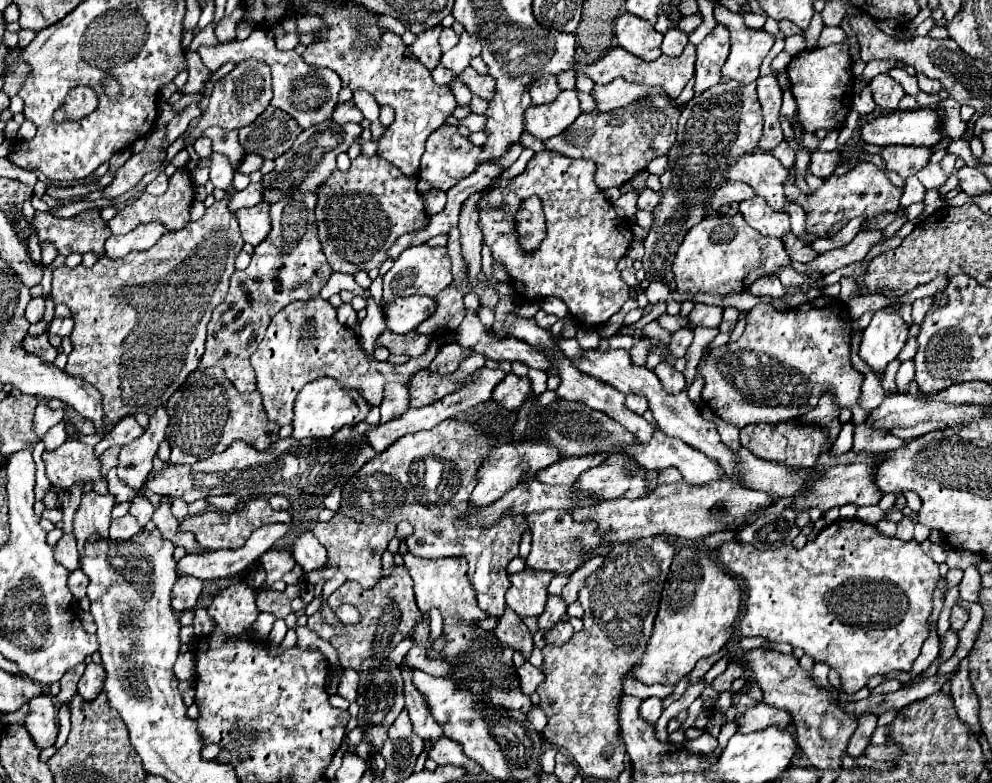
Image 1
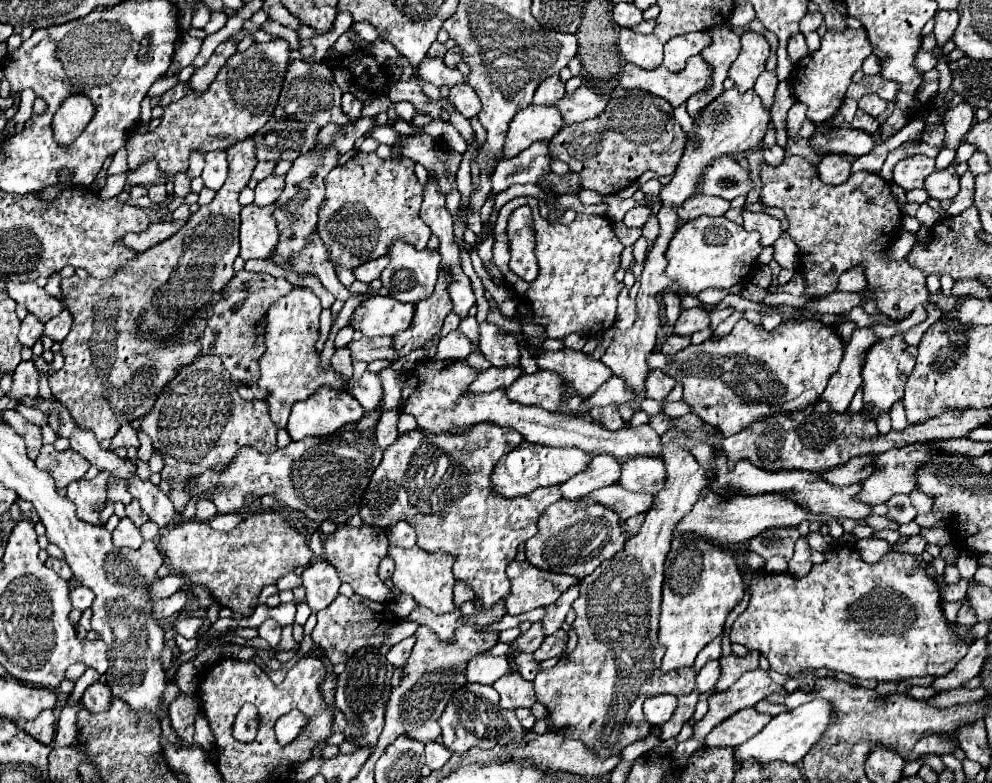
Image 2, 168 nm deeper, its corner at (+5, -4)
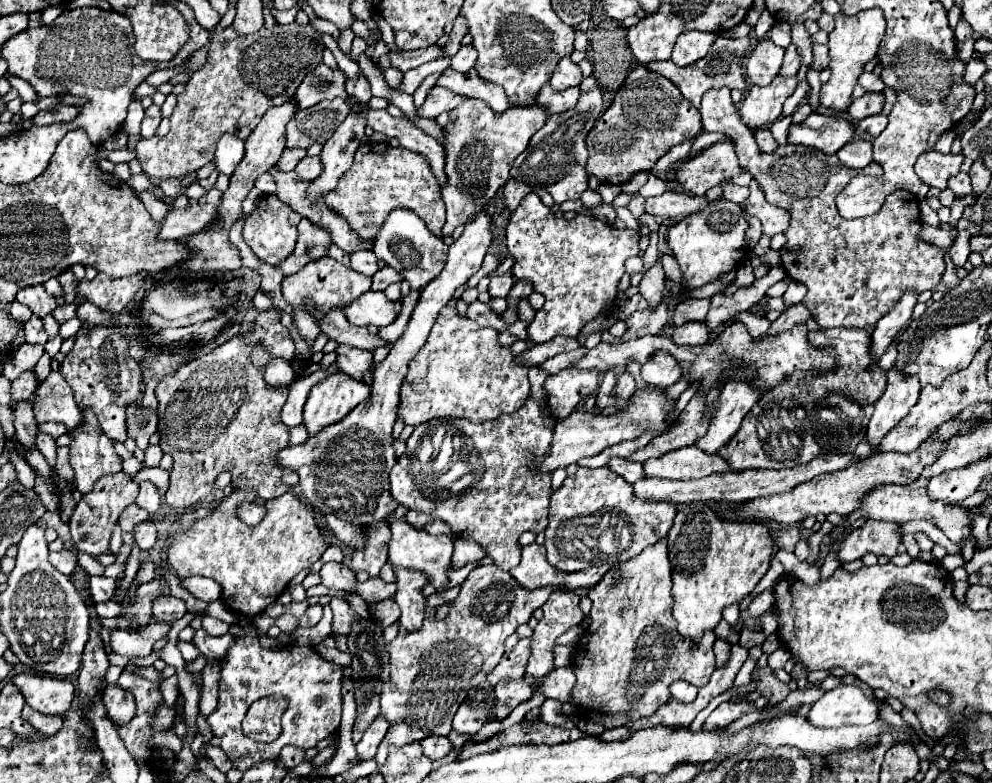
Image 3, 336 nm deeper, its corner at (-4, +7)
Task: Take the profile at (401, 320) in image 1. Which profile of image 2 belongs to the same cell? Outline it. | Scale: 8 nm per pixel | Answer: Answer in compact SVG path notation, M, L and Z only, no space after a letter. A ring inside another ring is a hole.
M369 296L369 300L353 312L351 326L361 330L365 336L395 336L409 328L411 316L415 316L415 304L405 304L391 296Z

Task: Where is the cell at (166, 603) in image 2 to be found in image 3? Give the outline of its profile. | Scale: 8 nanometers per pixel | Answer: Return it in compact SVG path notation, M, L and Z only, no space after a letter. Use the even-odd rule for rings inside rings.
M156 597L156 601L152 601L152 619L154 621L166 621L166 623L174 623L178 619L182 619L186 615L186 605L184 601L176 599L176 597Z

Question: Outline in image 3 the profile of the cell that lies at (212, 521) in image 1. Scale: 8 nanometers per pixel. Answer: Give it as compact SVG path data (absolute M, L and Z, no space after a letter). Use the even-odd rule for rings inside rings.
M234 490L222 499L214 513L196 521L190 531L178 535L176 543L168 551L168 563L180 579L192 575L214 579L222 587L222 603L230 611L246 617L264 613L264 609L286 591L286 585L302 569L314 565L326 551L314 511L292 493L266 501L268 513L262 523L256 527L244 525L236 515L236 505L231 503L240 505L242 502L255 502L256 499L254 491Z

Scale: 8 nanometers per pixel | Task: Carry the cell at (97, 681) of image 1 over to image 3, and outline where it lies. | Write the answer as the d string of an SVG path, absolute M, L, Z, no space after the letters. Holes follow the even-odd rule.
M106 685L102 699L114 725L126 725L136 715L136 701L130 691L124 691L116 685Z

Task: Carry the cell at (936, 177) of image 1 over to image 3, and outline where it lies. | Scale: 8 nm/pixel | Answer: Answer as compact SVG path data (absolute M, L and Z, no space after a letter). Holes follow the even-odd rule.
M958 173L956 177L952 177L948 181L948 187L954 191L956 197L964 197L972 193L972 185L970 185L970 175L968 173Z

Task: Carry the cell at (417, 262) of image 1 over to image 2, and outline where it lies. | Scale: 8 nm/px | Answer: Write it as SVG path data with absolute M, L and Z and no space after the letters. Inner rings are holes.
M393 242L391 244L391 250L389 250L389 256L391 256L391 264L383 270L381 274L381 282L383 286L391 292L393 298L397 298L399 302L419 302L419 300L425 300L427 296L431 296L433 288L435 288L435 282L437 282L437 276L439 276L439 252L433 252L433 250L415 250L411 244L403 244L403 242Z

